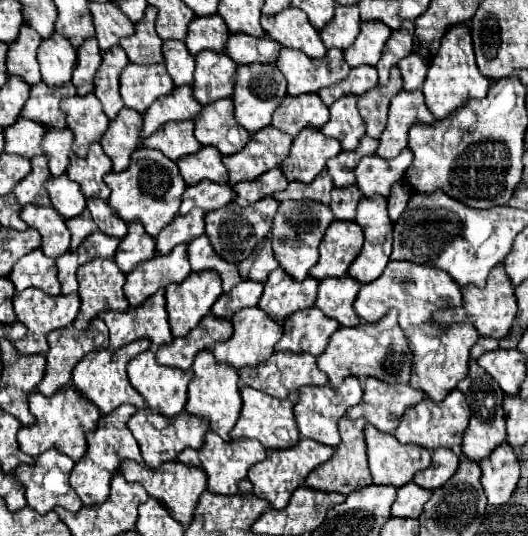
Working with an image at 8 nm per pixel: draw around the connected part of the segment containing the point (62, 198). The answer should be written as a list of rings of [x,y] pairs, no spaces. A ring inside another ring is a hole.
[[[67,175],[63,177],[49,177],[45,183],[45,189],[51,197],[51,203],[57,213],[61,213],[63,219],[77,217],[85,209],[85,197],[75,181],[71,181]]]

